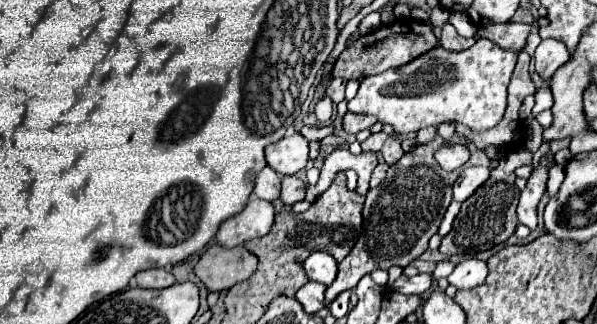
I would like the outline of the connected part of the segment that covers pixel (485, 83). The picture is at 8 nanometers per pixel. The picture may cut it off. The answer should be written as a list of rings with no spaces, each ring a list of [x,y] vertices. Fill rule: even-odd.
[[[479,38],[475,46],[463,52],[447,52],[439,46],[439,48],[433,48],[433,52],[423,54],[421,58],[397,70],[387,70],[377,76],[367,76],[365,80],[361,80],[357,96],[349,100],[349,112],[373,114],[379,118],[379,122],[391,124],[397,136],[413,134],[425,126],[439,126],[441,122],[461,122],[471,130],[489,130],[503,118],[507,86],[509,86],[515,62],[517,62],[517,52],[503,50],[501,46],[485,38]]]

